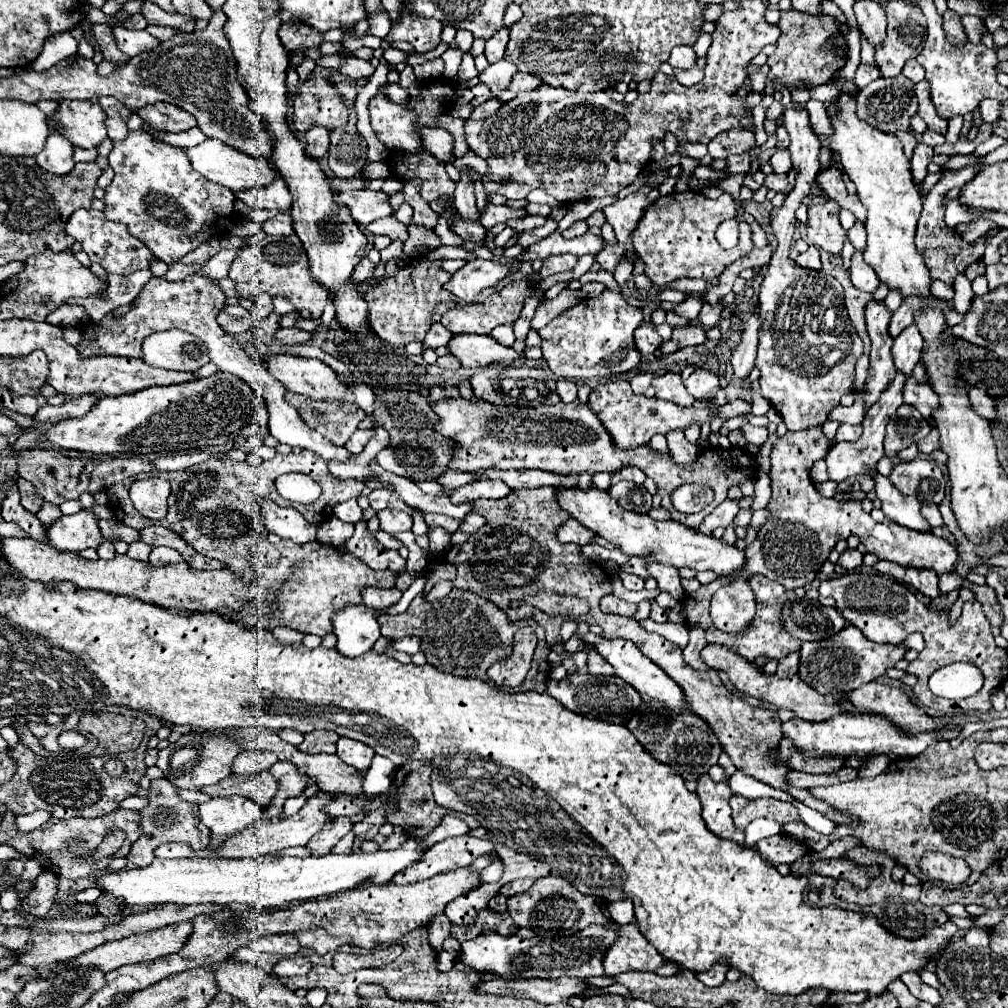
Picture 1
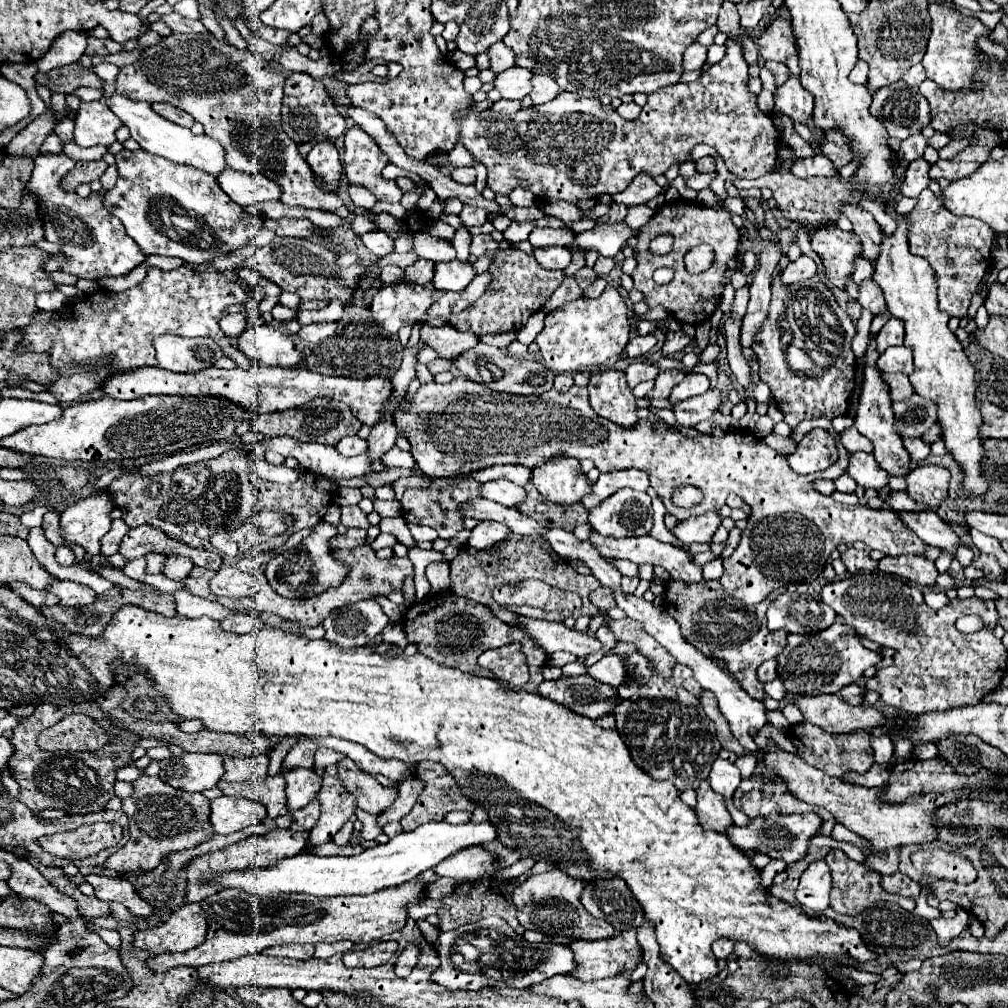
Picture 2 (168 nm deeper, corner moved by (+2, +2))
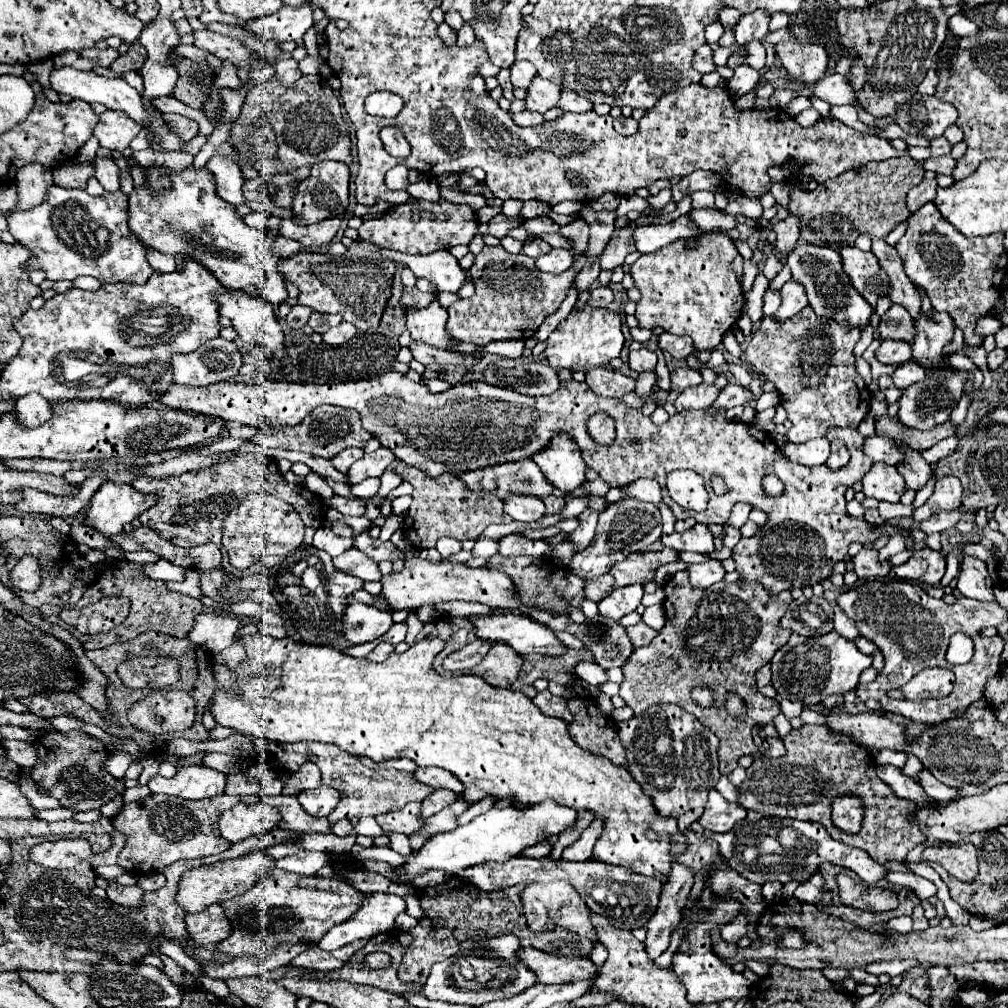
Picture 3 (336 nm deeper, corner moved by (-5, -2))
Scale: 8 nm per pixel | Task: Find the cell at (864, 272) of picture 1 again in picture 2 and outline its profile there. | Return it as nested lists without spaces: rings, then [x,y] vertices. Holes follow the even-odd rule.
[[[869,279],[869,281],[865,281],[861,287],[859,287],[859,303],[861,303],[861,307],[865,307],[865,309],[869,309],[873,315],[883,315],[883,313],[887,313],[887,305],[885,305],[885,299],[883,299],[883,291],[881,291],[881,287],[873,281],[873,279]]]

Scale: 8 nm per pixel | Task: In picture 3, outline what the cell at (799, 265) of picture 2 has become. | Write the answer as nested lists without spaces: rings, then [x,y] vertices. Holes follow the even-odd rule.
[[[790,279],[782,287],[782,305],[774,313],[774,317],[778,321],[786,321],[788,317],[794,317],[806,305],[808,305],[808,297],[806,297],[804,285],[798,283],[798,281],[794,281],[794,279]]]

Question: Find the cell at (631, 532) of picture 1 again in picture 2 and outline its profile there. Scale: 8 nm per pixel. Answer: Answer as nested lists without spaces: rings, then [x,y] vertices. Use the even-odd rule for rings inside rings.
[[[559,457],[533,467],[531,483],[545,499],[559,505],[579,503],[579,499],[591,491],[591,483],[581,471],[579,461],[567,457]]]

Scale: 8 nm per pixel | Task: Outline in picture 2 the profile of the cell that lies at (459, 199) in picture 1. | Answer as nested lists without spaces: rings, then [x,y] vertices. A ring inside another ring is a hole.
[[[463,205],[463,211],[459,213],[459,217],[463,219],[465,227],[471,227],[471,225],[483,225],[483,223],[489,221],[489,211],[487,211],[487,209],[477,209],[477,207]]]

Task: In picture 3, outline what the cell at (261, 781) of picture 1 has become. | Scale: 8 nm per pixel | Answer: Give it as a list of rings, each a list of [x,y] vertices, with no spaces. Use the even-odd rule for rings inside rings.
[[[262,795],[262,801],[280,811],[280,815],[282,815],[280,827],[282,829],[290,829],[290,831],[298,831],[298,833],[312,833],[312,831],[330,833],[332,831],[328,819],[324,819],[324,817],[318,819],[318,817],[308,815],[302,809],[302,805],[298,803],[296,795],[276,795],[276,797]]]

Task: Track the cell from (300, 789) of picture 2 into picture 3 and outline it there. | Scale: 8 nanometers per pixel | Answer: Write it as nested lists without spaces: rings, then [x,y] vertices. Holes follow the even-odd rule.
[[[318,785],[316,789],[306,789],[298,793],[300,805],[314,817],[328,817],[330,811],[338,805],[340,793],[328,785]]]

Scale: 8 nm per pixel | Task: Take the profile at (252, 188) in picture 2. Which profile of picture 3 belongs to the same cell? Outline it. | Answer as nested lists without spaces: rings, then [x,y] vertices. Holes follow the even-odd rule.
[[[214,155],[206,163],[206,167],[214,173],[218,195],[222,199],[226,199],[234,207],[246,203],[246,197],[244,197],[244,191],[242,191],[246,179],[244,179],[240,167],[234,161],[230,161],[226,157],[220,157],[220,155]]]

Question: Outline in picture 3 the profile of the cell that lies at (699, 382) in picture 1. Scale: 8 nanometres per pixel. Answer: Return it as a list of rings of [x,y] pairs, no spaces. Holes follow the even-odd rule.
[[[702,383],[702,385],[696,385],[696,387],[688,387],[674,401],[676,411],[684,411],[684,409],[704,409],[704,407],[708,407],[716,399],[718,393],[720,393],[718,387],[716,385],[708,385],[708,383]]]

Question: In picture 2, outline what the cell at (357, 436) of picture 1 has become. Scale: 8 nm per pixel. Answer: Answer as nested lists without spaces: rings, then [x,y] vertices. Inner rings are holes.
[[[357,435],[355,437],[345,437],[341,439],[335,449],[343,455],[343,457],[353,457],[353,455],[359,455],[359,453],[365,453],[367,451],[367,441],[365,439],[359,439]]]

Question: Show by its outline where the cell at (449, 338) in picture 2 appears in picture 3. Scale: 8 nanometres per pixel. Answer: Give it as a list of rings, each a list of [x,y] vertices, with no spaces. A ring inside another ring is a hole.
[[[434,301],[430,307],[422,311],[408,311],[406,329],[412,333],[414,341],[422,341],[426,345],[450,351],[460,341],[448,333],[446,321],[448,311],[438,301]]]

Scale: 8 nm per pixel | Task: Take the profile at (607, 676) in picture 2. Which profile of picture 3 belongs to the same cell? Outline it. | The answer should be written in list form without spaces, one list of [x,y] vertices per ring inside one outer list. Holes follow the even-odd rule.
[[[684,571],[672,575],[664,583],[664,593],[666,593],[666,601],[664,601],[666,625],[658,633],[658,637],[650,643],[650,647],[634,649],[634,653],[622,665],[624,681],[620,683],[620,697],[626,701],[626,705],[630,705],[634,709],[634,715],[640,715],[646,707],[650,707],[654,703],[676,703],[676,705],[684,707],[686,711],[692,711],[708,729],[712,729],[718,735],[718,739],[720,739],[720,749],[718,749],[720,751],[720,755],[718,755],[720,773],[730,775],[730,771],[734,771],[738,767],[738,757],[756,753],[756,751],[752,751],[752,747],[740,749],[740,751],[736,749],[736,737],[740,733],[740,729],[738,729],[740,723],[748,723],[750,727],[754,727],[758,723],[762,725],[762,723],[772,721],[780,713],[778,701],[764,697],[758,691],[754,675],[760,667],[770,663],[774,653],[790,639],[790,631],[782,629],[778,619],[784,615],[786,607],[790,605],[792,595],[790,595],[790,591],[782,591],[782,595],[766,595],[766,591],[762,591],[760,587],[746,587],[746,583],[742,583],[742,581],[736,581],[736,583],[720,581],[708,589],[694,589],[694,587],[690,587]],[[718,685],[722,685],[724,693],[734,691],[748,703],[748,713],[744,717],[726,715],[722,697],[714,699],[710,709],[700,707],[700,705],[696,705],[696,701],[692,701],[692,689],[702,687],[702,689],[710,689],[714,693],[714,689],[718,689]]]

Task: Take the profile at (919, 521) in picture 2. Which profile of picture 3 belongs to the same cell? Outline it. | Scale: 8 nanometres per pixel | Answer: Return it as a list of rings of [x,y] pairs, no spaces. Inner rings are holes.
[[[964,555],[960,563],[960,575],[956,587],[964,597],[978,599],[978,601],[994,601],[992,579],[986,571],[986,563],[978,557]]]

